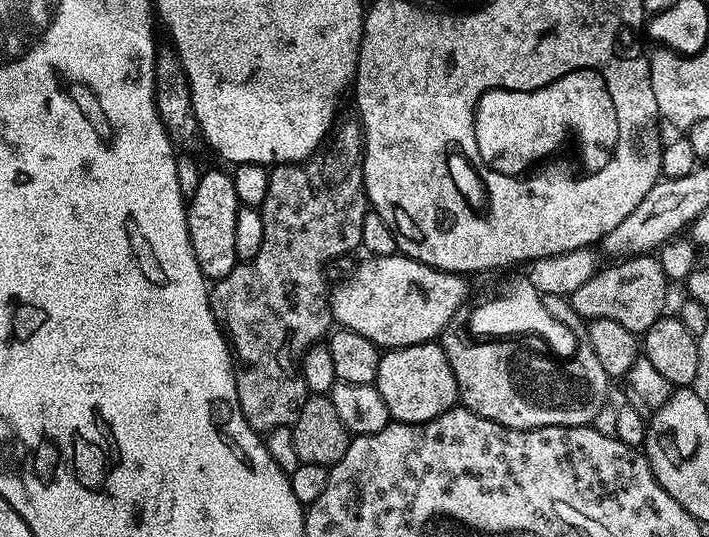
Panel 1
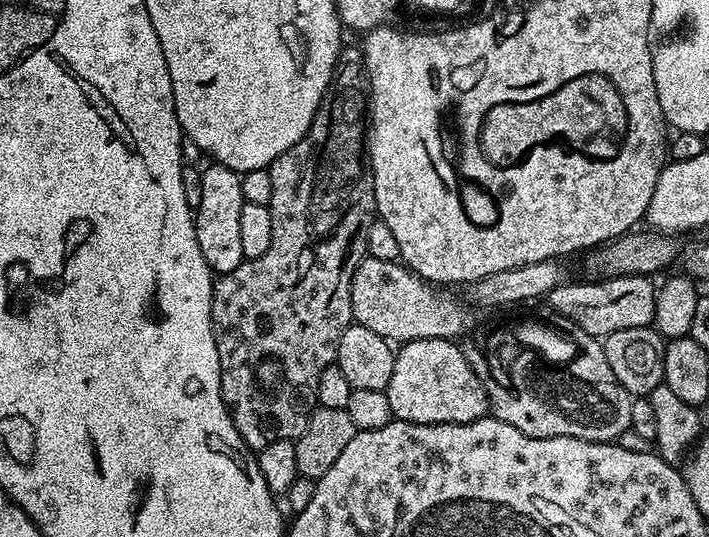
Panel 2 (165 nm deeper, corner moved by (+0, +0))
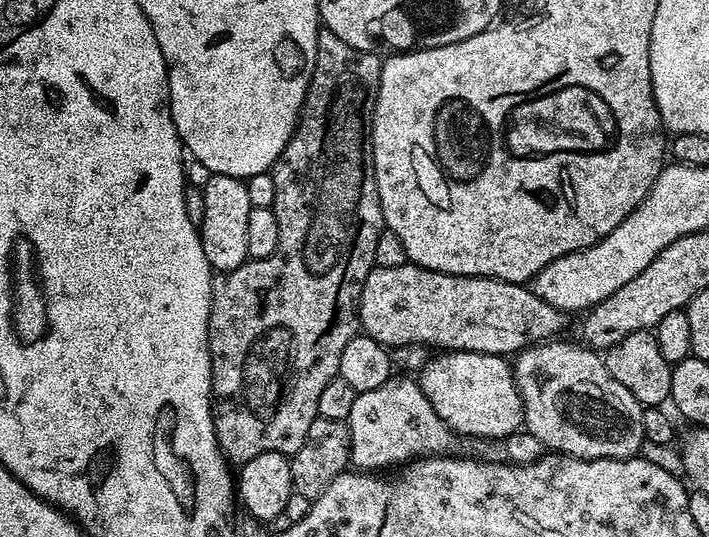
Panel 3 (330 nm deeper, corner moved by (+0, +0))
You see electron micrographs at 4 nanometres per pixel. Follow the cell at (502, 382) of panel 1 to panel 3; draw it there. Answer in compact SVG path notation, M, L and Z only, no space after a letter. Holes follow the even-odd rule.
M553 338L542 344L534 344L515 357L512 377L516 380L517 392L524 408L523 427L534 434L534 438L538 438L545 449L562 456L587 460L628 460L637 455L645 441L642 430L644 408L634 398L634 394L630 394L630 390L626 390L626 386L622 386L622 382L618 382L614 374L610 374L599 351L580 342L567 344L562 339L564 338Z

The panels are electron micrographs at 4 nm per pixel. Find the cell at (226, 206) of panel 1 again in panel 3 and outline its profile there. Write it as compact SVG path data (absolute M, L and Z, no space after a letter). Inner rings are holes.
M212 176L203 187L206 198L206 214L198 225L202 250L216 272L229 272L242 266L249 259L246 238L250 219L250 198L246 195L245 181L233 176Z

